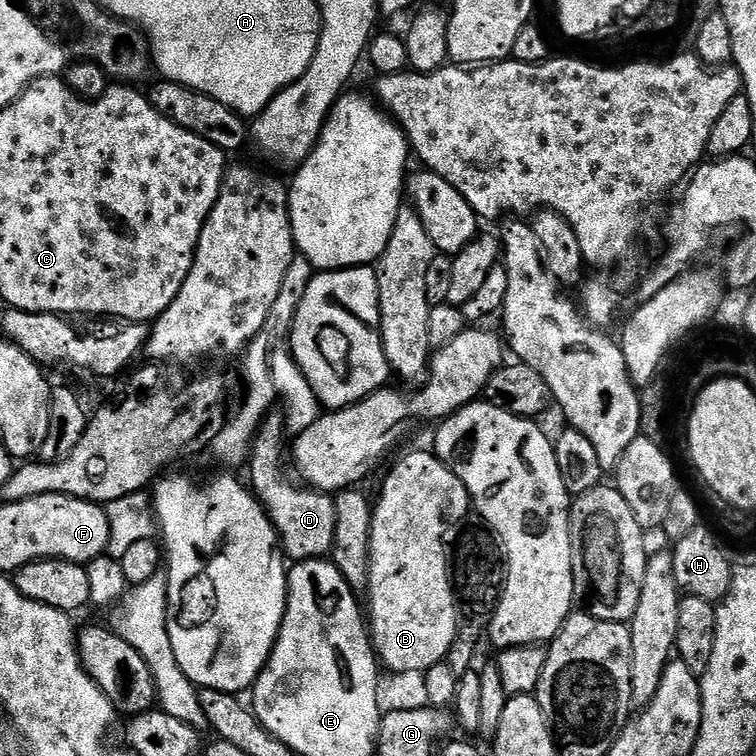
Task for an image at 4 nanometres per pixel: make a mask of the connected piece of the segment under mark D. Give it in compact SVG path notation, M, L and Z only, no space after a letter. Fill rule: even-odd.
M279 411L276 412L261 419L250 445L250 455L246 461L246 469L252 475L250 488L272 519L285 557L292 562L318 560L327 557L334 546L334 499L329 493L311 486L295 488L292 485L283 468L284 456L286 460L286 420Z

